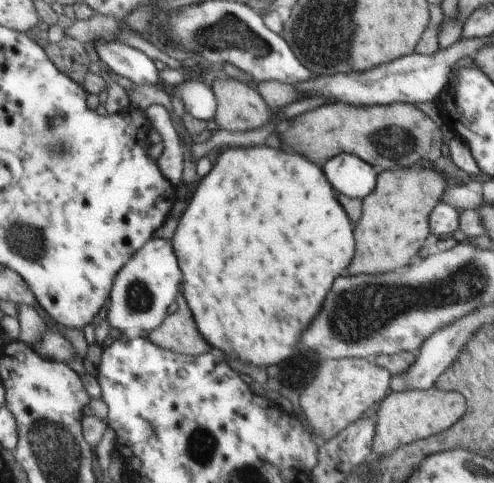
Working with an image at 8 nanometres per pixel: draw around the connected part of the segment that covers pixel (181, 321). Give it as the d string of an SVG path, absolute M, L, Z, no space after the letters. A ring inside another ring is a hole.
M182 296L178 300L180 300L177 302L178 310L167 315L158 329L151 330L148 340L164 350L191 357L210 352L210 346L196 330L196 324L186 306L186 300Z

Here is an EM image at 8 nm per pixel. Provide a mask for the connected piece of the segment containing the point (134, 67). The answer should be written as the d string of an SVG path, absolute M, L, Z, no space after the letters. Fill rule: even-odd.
M118 40L107 43L95 41L93 44L104 67L107 66L116 74L128 78L135 85L154 86L168 93L158 84L158 70L145 52L119 43Z

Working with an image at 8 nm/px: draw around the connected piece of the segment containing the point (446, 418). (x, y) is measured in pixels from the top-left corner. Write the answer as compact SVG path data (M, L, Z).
M436 387L425 391L392 391L381 400L380 407L376 411L372 455L384 456L388 452L393 453L401 446L409 446L445 431L465 415L466 409L466 399L459 392L446 392Z

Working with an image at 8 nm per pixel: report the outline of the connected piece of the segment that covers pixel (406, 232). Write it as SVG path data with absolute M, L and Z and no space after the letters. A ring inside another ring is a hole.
M438 164L436 167L423 170L419 167L394 167L392 169L386 169L377 175L378 178L378 186L374 188L374 192L368 196L368 198L364 198L364 210L362 210L362 218L360 218L360 222L356 224L356 228L354 228L354 240L358 242L358 246L356 246L356 256L354 256L354 260L352 260L352 264L350 264L350 268L348 268L348 272L354 275L377 275L380 273L384 273L386 271L393 271L400 267L404 267L412 264L412 261L417 259L417 254L420 248L424 246L424 242L426 242L426 238L431 233L429 229L429 216L431 210L441 202L442 196L446 193L446 179L444 173L440 169L440 165Z

